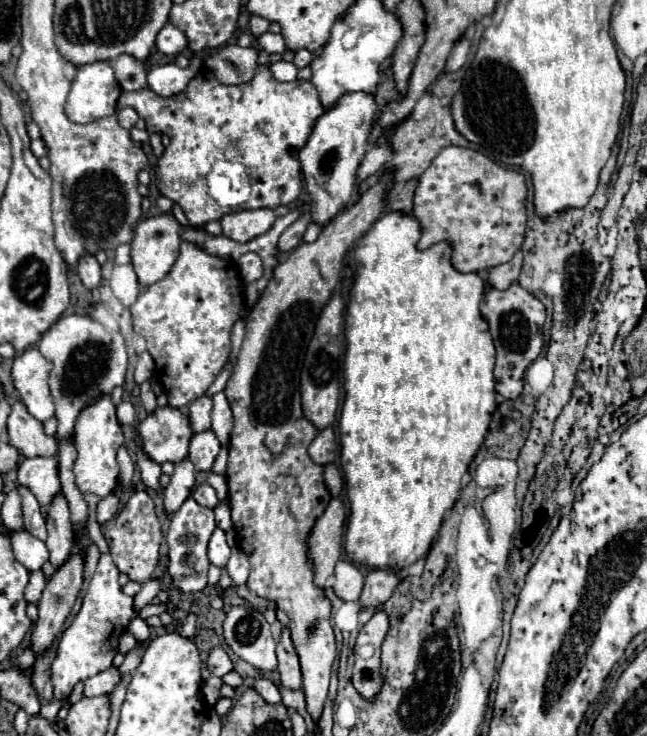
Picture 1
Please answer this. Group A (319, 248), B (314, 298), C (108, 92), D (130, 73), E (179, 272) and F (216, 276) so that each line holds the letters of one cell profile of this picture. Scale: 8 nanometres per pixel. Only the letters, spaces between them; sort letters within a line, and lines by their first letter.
A B
C
D
E F

